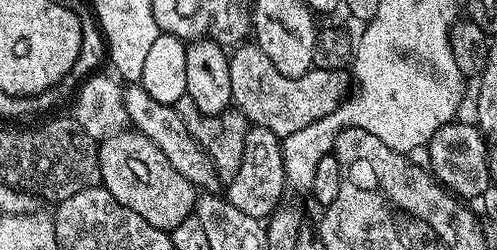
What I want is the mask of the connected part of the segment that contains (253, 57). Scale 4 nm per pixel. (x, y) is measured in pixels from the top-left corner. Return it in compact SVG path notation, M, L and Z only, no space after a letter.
M244 42L233 47L228 65L232 104L245 116L249 125L268 128L281 138L294 134L294 130L310 126L310 122L318 122L318 118L326 118L326 114L340 107L349 91L349 77L343 71L313 68L299 78L286 78L286 74L278 74L270 58L266 58L266 54L262 54L254 42Z

